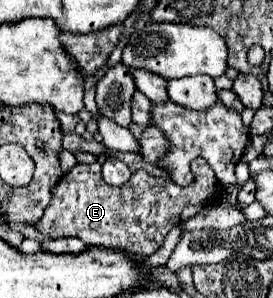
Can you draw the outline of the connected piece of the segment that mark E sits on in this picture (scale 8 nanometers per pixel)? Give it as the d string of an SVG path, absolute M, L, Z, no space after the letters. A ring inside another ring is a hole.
M203 158L195 159L192 164L195 180L189 186L177 186L171 178L157 178L145 170L133 172L127 184L109 186L101 178L101 164L77 164L71 172L59 180L53 188L53 198L37 224L37 230L51 238L75 236L87 246L107 246L129 250L137 256L151 256L163 244L165 234L179 224L179 216L189 204L209 202L221 192L219 182L211 166Z

